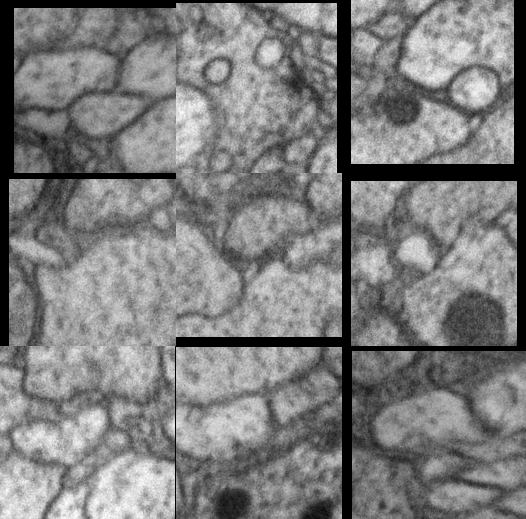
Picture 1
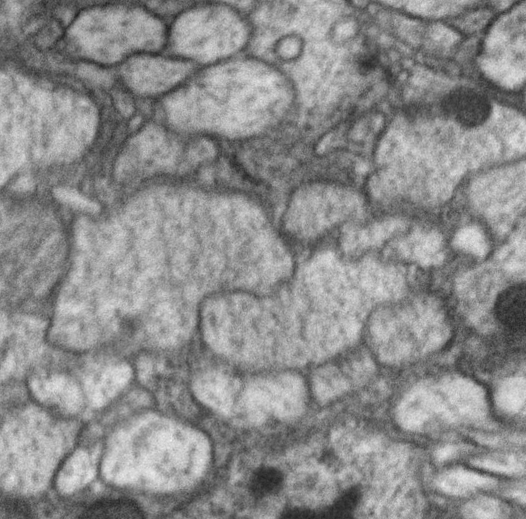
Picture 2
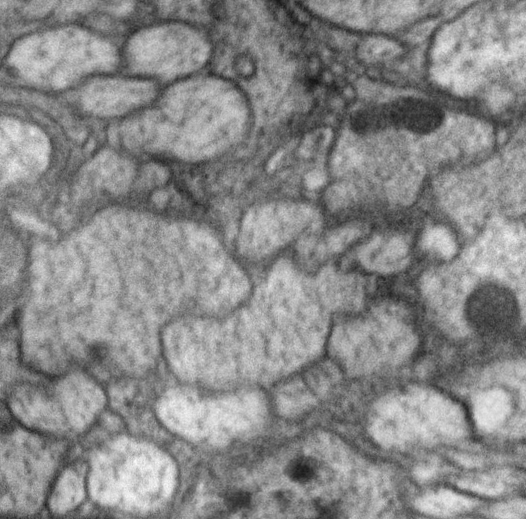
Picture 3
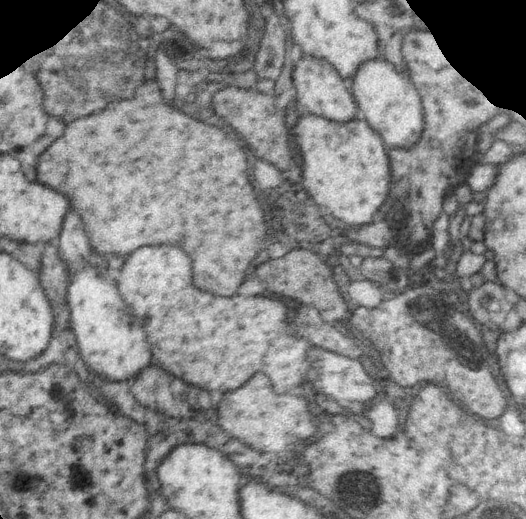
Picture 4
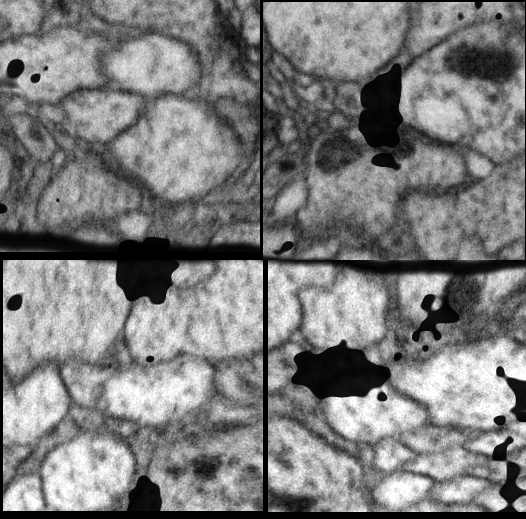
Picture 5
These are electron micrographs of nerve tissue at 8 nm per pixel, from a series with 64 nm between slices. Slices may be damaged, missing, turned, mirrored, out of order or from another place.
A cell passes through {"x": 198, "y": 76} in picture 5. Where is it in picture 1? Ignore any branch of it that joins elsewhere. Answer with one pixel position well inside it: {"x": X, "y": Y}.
{"x": 161, "y": 67}

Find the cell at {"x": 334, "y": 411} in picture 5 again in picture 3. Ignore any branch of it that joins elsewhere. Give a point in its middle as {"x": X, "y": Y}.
{"x": 409, "y": 420}

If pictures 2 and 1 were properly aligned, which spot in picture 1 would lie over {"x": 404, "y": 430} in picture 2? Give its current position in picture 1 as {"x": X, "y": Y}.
{"x": 382, "y": 446}

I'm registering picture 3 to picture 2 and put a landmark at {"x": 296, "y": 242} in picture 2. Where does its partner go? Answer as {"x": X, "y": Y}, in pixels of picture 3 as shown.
{"x": 252, "y": 266}

